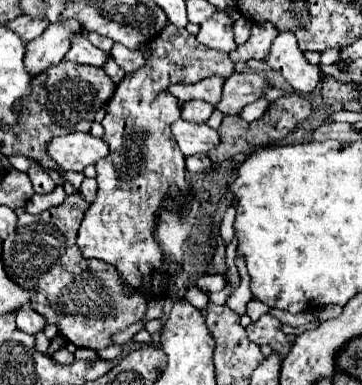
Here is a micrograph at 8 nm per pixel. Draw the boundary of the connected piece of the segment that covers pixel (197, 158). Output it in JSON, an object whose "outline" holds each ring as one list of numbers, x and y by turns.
{"outline":[[192,155,192,157,186,157,186,169,192,171,192,173,200,173,204,169,210,167,210,159,206,155]]}

